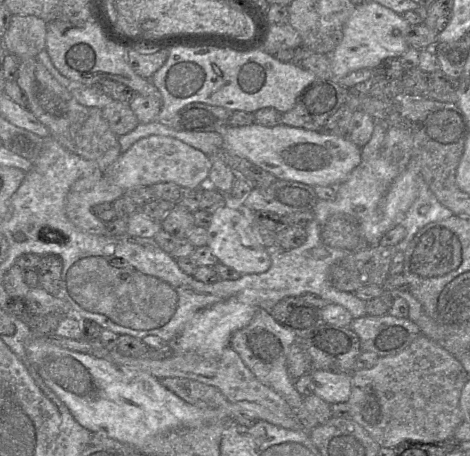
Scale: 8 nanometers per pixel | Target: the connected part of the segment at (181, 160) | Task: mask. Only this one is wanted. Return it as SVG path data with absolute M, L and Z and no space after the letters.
M152 135L136 141L121 153L104 176L125 191L139 186L172 182L180 188L198 188L207 184L212 158L202 151L172 137Z

